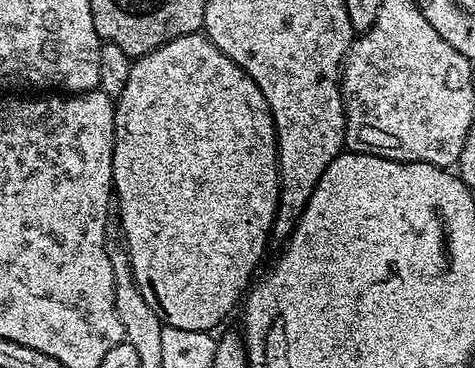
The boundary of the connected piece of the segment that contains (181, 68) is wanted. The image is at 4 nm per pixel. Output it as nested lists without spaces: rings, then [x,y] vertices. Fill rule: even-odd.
[[[191,32],[185,36],[174,38],[170,42],[166,42],[158,50],[154,50],[150,54],[133,59],[130,78],[126,78],[126,90],[122,90],[122,94],[115,97],[114,103],[116,106],[116,113],[114,114],[112,187],[114,189],[114,200],[118,208],[120,204],[120,217],[118,217],[118,223],[122,229],[122,243],[128,250],[130,266],[134,274],[134,282],[138,286],[138,290],[142,290],[142,298],[146,298],[146,302],[149,306],[152,307],[155,312],[160,313],[160,319],[167,327],[177,328],[178,330],[194,330],[195,332],[212,332],[231,314],[232,307],[234,307],[235,304],[237,307],[237,305],[241,303],[242,297],[247,293],[250,285],[253,283],[254,277],[257,275],[256,267],[259,266],[260,259],[264,256],[264,247],[270,244],[272,223],[276,217],[278,198],[280,197],[280,161],[276,155],[276,127],[274,126],[274,118],[270,114],[270,106],[266,102],[262,90],[258,90],[254,78],[250,78],[238,65],[236,65],[236,63],[230,58],[226,58],[226,54],[222,54],[222,50],[218,50],[218,46],[214,46],[207,35],[201,34],[200,32]]]

